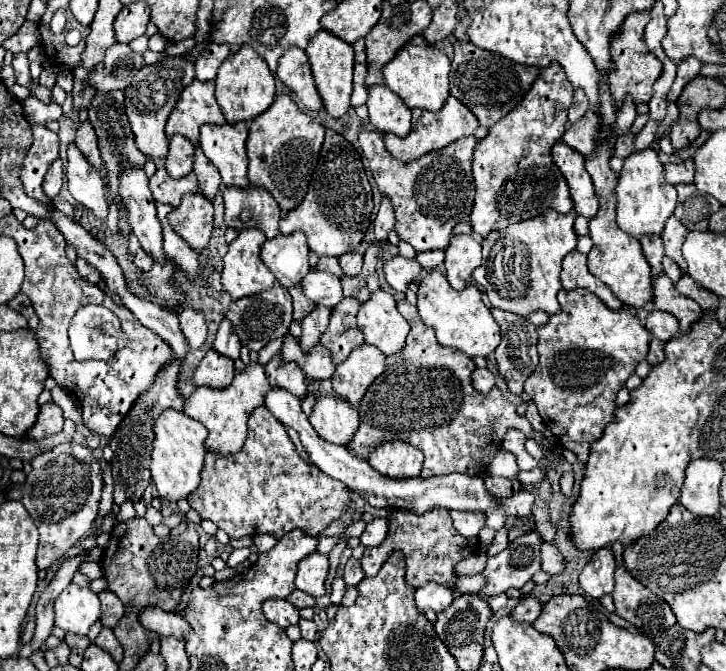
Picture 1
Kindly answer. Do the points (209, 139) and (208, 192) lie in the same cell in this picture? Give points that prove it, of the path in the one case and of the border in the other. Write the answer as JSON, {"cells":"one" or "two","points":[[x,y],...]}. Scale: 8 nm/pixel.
{"cells":"two","points":[[198,145],[209,159],[209,162],[212,162],[213,166],[216,166],[216,169],[220,172],[222,183]]}

